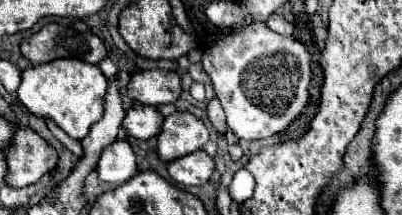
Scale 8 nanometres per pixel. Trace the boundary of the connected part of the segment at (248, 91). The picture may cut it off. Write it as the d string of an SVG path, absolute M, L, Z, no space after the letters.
M251 22L249 26L221 38L213 46L209 46L203 52L203 70L207 72L215 96L219 98L225 116L227 116L227 126L233 130L233 134L239 140L259 140L259 138L269 138L273 134L283 132L291 120L295 120L307 100L309 100L309 78L311 78L311 56L307 48L297 42L293 36L281 36L273 30L269 30L263 22Z

